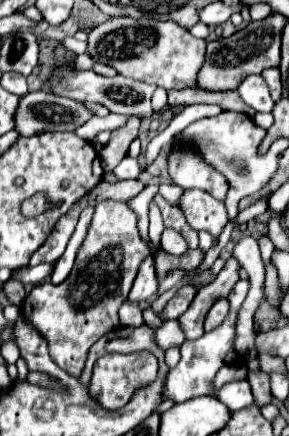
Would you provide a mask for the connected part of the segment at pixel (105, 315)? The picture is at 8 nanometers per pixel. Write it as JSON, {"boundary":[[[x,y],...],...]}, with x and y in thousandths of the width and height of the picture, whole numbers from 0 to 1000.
{"boundary":[[[356,461],[329,475],[239,635],[204,654],[135,649],[93,677],[73,704],[80,727],[107,732],[107,745],[163,782],[176,823],[239,860],[273,869],[308,796],[363,764],[419,750],[405,713],[439,690],[488,594],[516,580],[481,544],[460,479],[433,466]]]}

